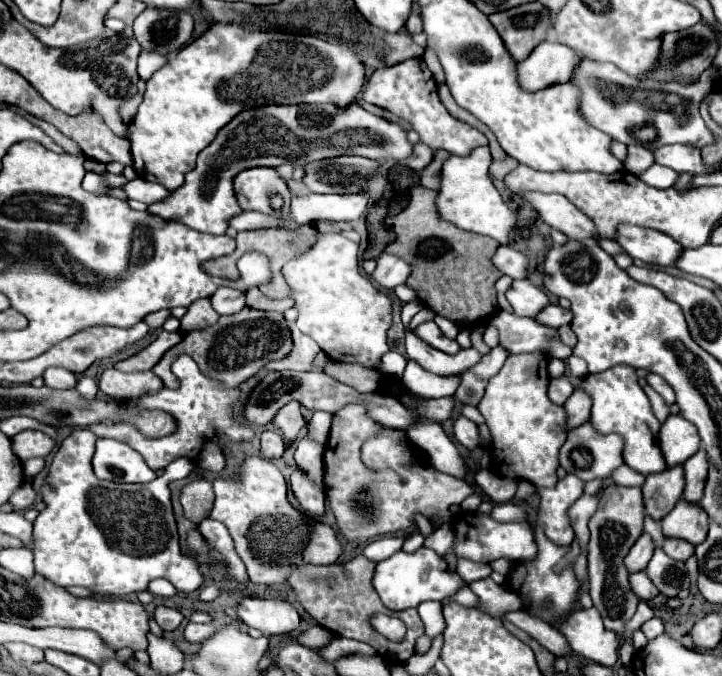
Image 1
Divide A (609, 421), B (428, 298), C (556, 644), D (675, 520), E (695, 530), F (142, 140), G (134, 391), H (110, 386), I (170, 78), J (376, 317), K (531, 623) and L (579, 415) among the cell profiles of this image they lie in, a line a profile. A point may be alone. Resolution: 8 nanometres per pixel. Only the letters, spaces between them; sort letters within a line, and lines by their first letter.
A
B
C K
D E
F I
G H
J
L

